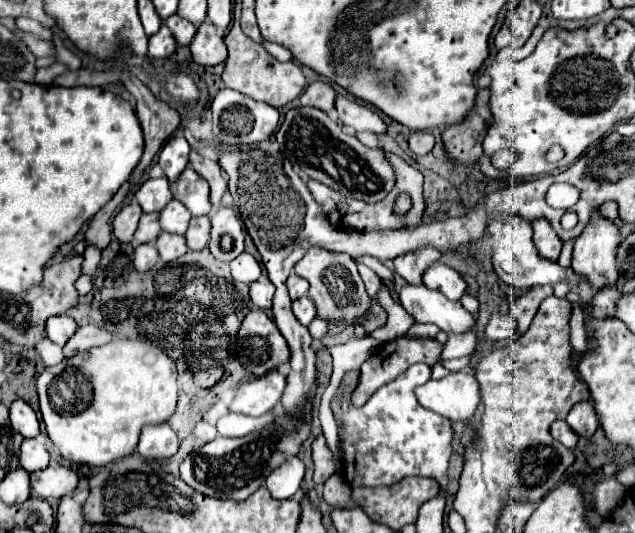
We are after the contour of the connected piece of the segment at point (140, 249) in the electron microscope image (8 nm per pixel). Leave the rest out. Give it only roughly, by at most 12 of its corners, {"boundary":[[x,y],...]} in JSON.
{"boundary":[[142,243],[134,251],[134,267],[142,273],[156,265],[154,243]]}

